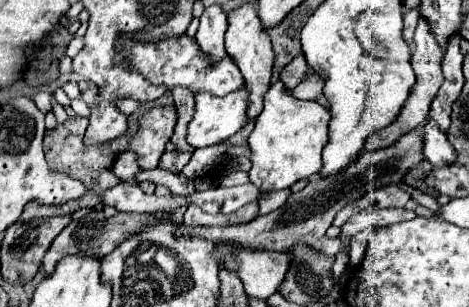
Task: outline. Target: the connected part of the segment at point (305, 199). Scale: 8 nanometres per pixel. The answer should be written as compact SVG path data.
M422 126L414 128L410 134L402 136L396 144L390 148L374 150L374 152L364 152L352 166L348 166L342 174L332 176L332 178L310 178L310 184L288 198L288 202L266 214L258 216L252 222L238 224L238 226L226 226L226 228L196 228L196 226L186 226L186 224L172 224L176 228L178 238L210 238L212 242L234 242L234 246L250 246L250 250L278 250L286 252L294 244L304 242L306 246L334 256L336 252L342 250L342 242L338 240L328 240L326 230L332 226L334 216L352 200L362 198L366 192L378 188L378 186L388 186L392 182L398 182L412 166L416 166L422 160Z

